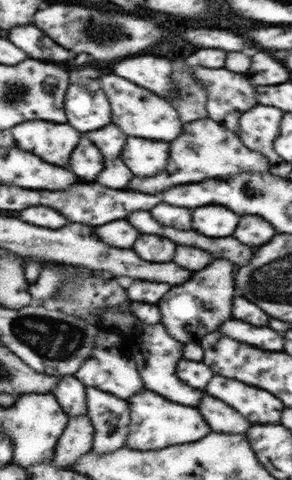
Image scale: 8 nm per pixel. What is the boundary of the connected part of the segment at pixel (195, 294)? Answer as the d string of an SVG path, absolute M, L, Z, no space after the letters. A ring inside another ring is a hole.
M214 257L214 261L206 269L196 271L186 285L178 285L174 287L174 291L170 289L164 294L157 306L160 310L160 321L162 325L166 325L166 329L170 329L169 334L174 333L172 337L178 337L178 341L182 341L184 345L188 341L198 343L208 331L216 331L218 325L222 325L226 319L232 317L232 311L230 311L232 297L234 297L232 271L234 271L232 261L224 257ZM188 325L198 325L198 327L188 327Z

